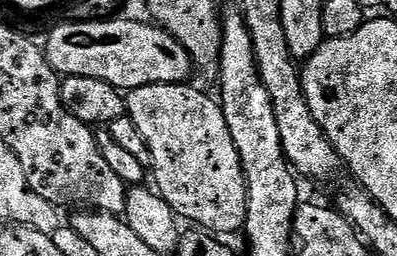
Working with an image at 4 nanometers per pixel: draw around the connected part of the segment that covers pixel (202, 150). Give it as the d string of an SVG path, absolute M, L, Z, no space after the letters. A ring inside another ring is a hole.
M188 82L143 85L125 95L125 110L131 121L135 121L135 129L139 129L147 141L153 158L152 182L167 205L171 205L173 214L182 220L190 219L193 222L190 224L209 233L240 232L249 211L249 186L245 183L239 149L235 147L235 141L231 141L231 129L227 129L227 117L223 117L220 102L189 86Z

